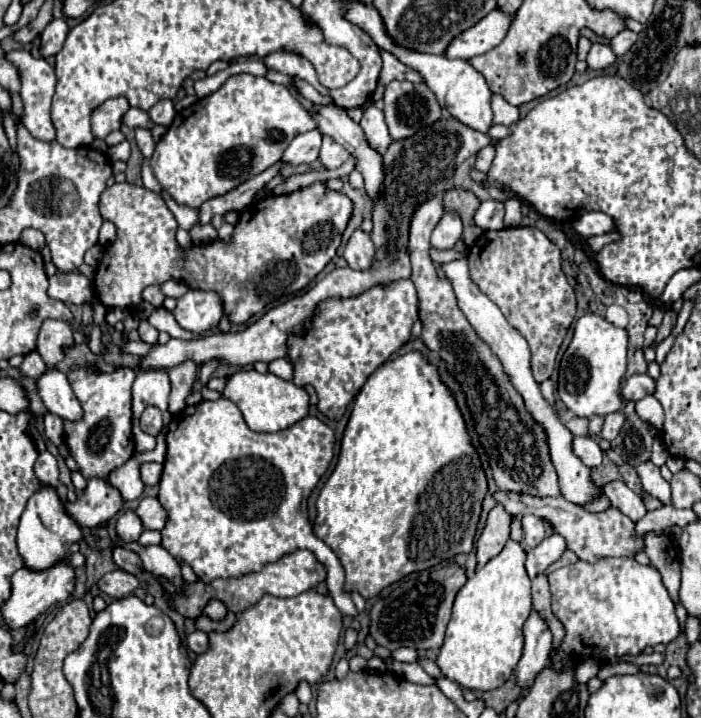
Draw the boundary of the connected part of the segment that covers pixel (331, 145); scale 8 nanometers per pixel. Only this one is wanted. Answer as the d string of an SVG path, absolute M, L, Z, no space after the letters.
M326 135L322 137L322 147L320 147L318 159L326 169L340 167L348 157L350 157L350 153L340 143L336 143L332 137L326 137Z

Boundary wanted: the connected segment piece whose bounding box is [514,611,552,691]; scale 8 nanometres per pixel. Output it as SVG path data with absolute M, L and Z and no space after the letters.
M532 611L524 623L524 653L514 669L516 683L522 691L528 691L536 681L536 675L548 665L548 655L552 649L552 633L542 617Z

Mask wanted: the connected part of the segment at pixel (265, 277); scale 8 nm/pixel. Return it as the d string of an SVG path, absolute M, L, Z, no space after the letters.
M126 181L106 187L106 191L100 197L100 213L104 219L116 225L116 241L104 249L102 261L98 263L94 275L96 299L104 307L128 307L136 311L142 303L142 291L148 285L158 285L174 279L182 281L188 289L214 291L222 301L224 315L230 319L232 325L238 325L246 323L252 315L262 311L268 301L276 301L280 297L304 289L328 265L328 261L336 255L340 235L346 229L348 219L352 215L352 201L338 191L328 191L324 183L314 183L302 191L288 195L266 197L254 201L248 209L240 213L240 219L232 233L232 241L224 243L216 239L206 245L190 245L188 249L180 247L176 241L178 223L172 211L168 209L166 201L144 187Z

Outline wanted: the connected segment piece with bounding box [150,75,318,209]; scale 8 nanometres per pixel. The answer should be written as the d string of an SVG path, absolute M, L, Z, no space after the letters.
M234 75L230 77L216 93L198 99L192 107L180 111L166 135L158 141L156 151L150 159L150 167L162 187L174 197L180 205L200 207L206 199L224 195L238 187L240 183L252 179L254 175L276 165L290 145L290 141L306 131L318 129L314 117L302 107L302 103L288 91L288 87L272 83L264 77L254 75Z

